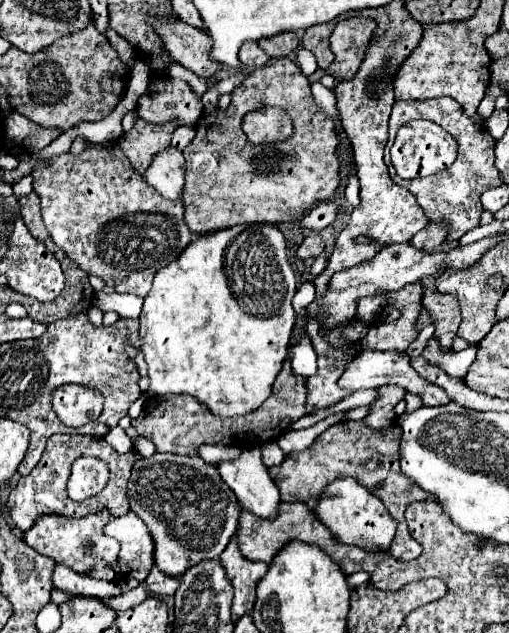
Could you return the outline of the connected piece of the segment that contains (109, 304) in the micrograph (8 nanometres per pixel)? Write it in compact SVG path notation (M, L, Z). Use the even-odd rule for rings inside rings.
M103 291L95 292L96 303L94 305L103 313L115 311L121 317L138 318L142 311L143 298L133 294L111 293Z

